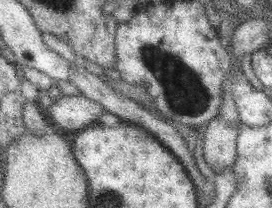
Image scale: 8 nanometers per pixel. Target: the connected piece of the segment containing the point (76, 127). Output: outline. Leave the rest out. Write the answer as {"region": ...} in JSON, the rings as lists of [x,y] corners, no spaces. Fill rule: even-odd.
{"region":[[[83,93],[62,95],[47,111],[53,123],[71,137],[91,125],[101,124],[100,121],[105,113],[108,113],[108,109],[102,103]]]}

